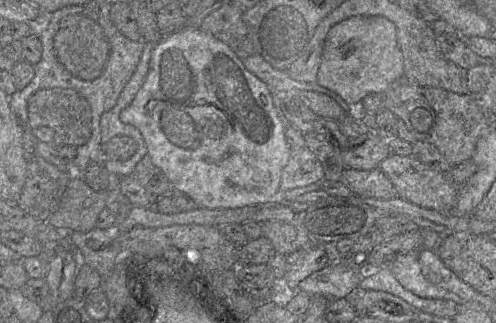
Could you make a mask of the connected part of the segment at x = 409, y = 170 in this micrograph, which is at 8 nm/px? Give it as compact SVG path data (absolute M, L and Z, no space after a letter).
M391 154L380 163L379 169L391 180L398 197L420 207L440 212L450 212L454 209L459 187L449 180L448 174L430 168L413 154L410 156Z

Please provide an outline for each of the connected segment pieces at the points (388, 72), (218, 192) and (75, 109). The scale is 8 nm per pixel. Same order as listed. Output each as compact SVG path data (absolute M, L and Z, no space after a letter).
M354 16L330 28L316 83L339 94L346 103L356 104L369 94L385 93L403 73L395 24L383 16Z
M185 25L176 32L163 36L154 45L145 81L131 104L120 112L120 120L136 127L141 132L152 162L168 177L175 191L188 195L199 207L209 209L241 208L269 202L281 194L281 175L291 157L292 149L286 140L285 123L277 112L274 96L262 80L245 68L242 59L237 57L228 45L203 31L200 27Z
M39 89L31 95L27 103L27 127L49 127L54 131L53 145L84 145L91 137L91 107L83 95L73 89Z

